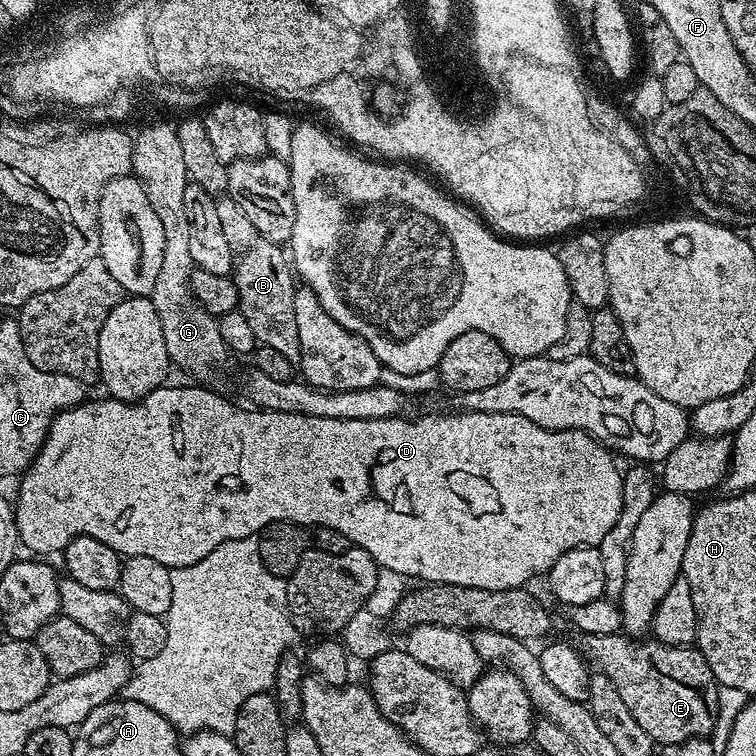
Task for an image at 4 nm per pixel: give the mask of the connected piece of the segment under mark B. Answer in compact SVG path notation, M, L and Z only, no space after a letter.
M260 238L254 246L235 257L231 278L240 299L238 310L246 314L246 322L250 322L257 341L279 350L294 362L299 361L298 322L294 318L294 294L298 280L289 253L281 245Z

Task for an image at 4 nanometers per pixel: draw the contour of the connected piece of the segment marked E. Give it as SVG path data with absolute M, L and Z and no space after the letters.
M620 632L610 634L580 634L574 647L584 658L584 663L595 671L602 672L614 682L622 702L630 706L638 726L650 734L657 744L679 746L696 737L711 737L714 730L716 707L718 706L717 682L706 658L695 646L670 646L655 638L636 639Z

